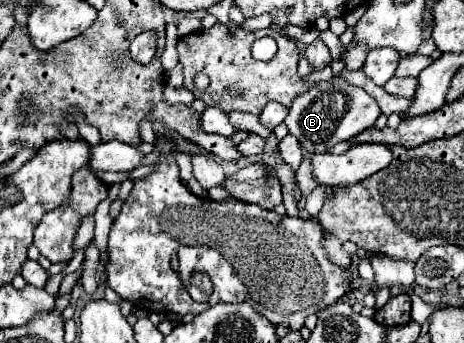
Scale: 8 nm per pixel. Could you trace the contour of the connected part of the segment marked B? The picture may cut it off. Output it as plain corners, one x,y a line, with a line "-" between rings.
331,79
313,85
305,95
297,97
289,107
285,125
307,153
325,153
339,141
353,139
357,133
373,127
379,115
379,105
361,87
353,87
343,79

